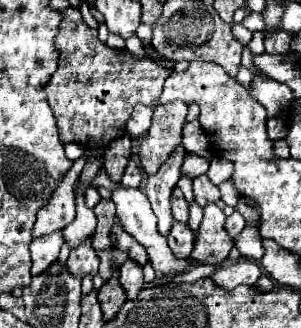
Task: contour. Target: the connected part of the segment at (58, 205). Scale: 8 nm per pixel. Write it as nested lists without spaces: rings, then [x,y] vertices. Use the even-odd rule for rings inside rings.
[[[83,155],[71,162],[71,168],[67,170],[67,176],[63,176],[63,182],[51,192],[51,198],[47,204],[39,210],[37,222],[33,226],[33,236],[45,236],[55,230],[65,228],[75,218],[75,182],[85,166],[86,156]]]

